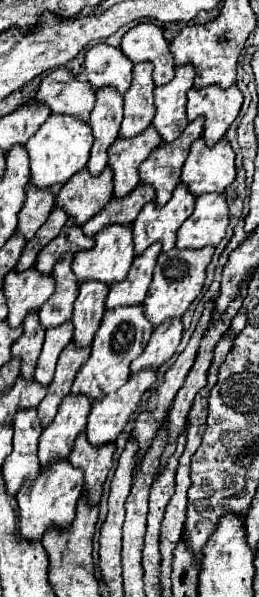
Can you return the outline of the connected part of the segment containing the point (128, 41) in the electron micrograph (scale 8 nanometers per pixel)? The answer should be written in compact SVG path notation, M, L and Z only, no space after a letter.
M134 26L122 36L122 52L134 62L154 64L154 84L164 86L174 78L172 52L158 26Z

